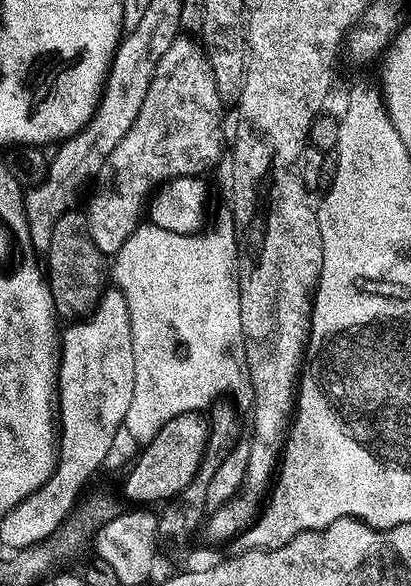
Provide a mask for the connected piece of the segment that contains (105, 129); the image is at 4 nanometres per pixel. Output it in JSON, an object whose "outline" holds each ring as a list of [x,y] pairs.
{"outline":[[[157,25],[150,26],[147,35],[144,36],[142,33],[135,31],[124,36],[112,61],[111,76],[107,78],[96,116],[92,117],[90,124],[84,126],[81,133],[66,138],[58,146],[59,151],[50,160],[47,180],[37,188],[30,188],[24,196],[25,227],[27,232],[29,231],[32,245],[39,253],[45,253],[52,242],[52,229],[57,219],[74,206],[72,204],[79,191],[88,182],[90,184],[97,179],[101,167],[107,164],[111,153],[140,114],[159,57],[167,52],[163,49],[165,39],[159,35]]]}

